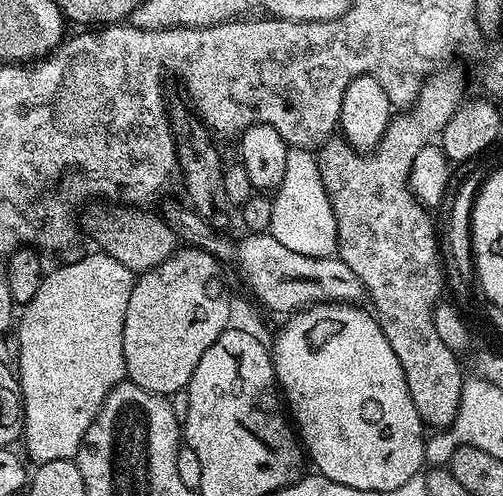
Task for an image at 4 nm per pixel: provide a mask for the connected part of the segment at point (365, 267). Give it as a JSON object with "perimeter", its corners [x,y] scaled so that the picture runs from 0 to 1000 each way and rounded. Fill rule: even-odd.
{"perimeter":[[[861,143],[843,155],[827,202],[809,222],[781,232],[740,304],[710,306],[682,278],[654,278],[634,292],[624,315],[668,442],[668,508],[676,524],[696,536],[704,552],[712,552],[712,569],[720,569],[730,603],[740,603],[738,619],[755,647],[755,663],[767,673],[767,690],[775,690],[775,706],[783,706],[783,714],[791,714],[791,730],[799,730],[799,754],[807,754],[807,778],[815,786],[815,802],[823,802],[823,827],[831,827],[837,847],[859,867],[897,865],[926,764],[922,754],[915,754],[909,712],[887,698],[879,681],[871,681],[871,665],[859,647],[879,601],[875,581],[885,579],[879,500],[873,490],[867,494],[867,460],[851,438],[857,433],[841,411],[821,399],[811,379],[815,335],[823,331],[831,302],[873,276],[887,246],[895,246],[918,208],[920,149],[875,143]]]}

